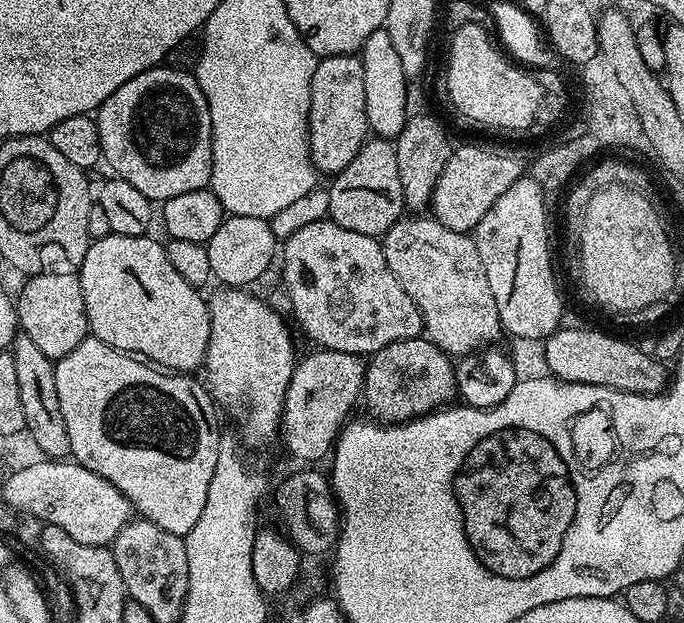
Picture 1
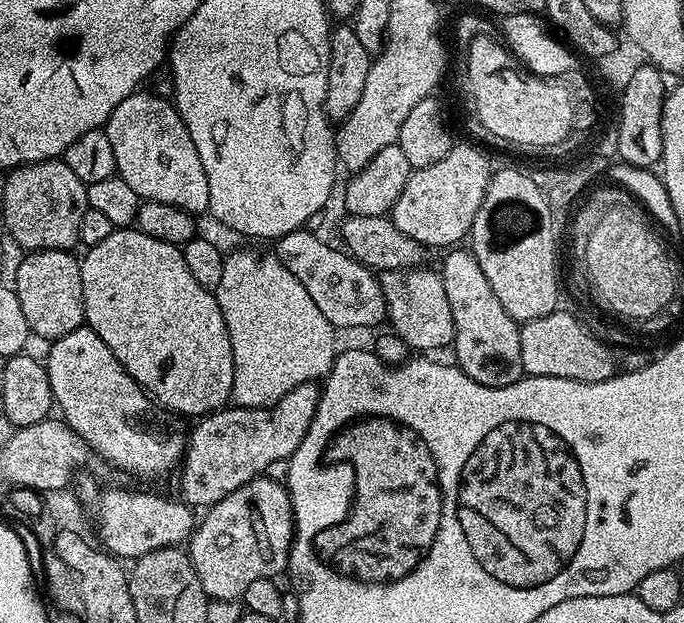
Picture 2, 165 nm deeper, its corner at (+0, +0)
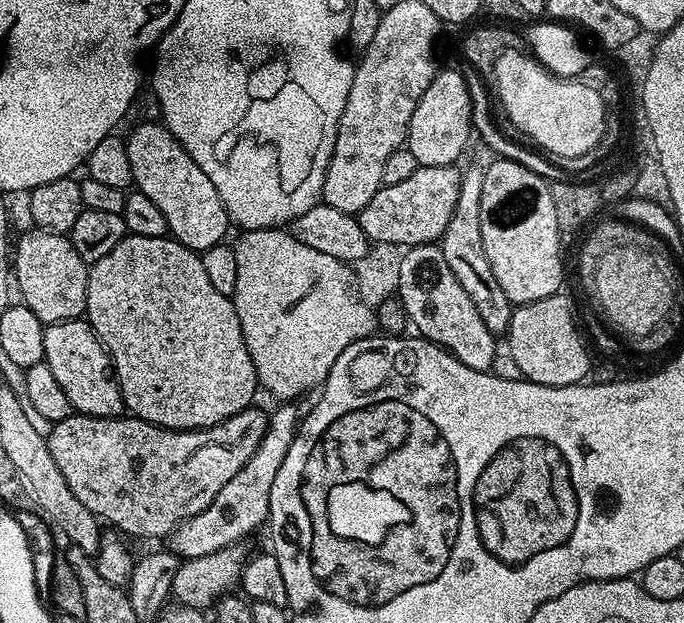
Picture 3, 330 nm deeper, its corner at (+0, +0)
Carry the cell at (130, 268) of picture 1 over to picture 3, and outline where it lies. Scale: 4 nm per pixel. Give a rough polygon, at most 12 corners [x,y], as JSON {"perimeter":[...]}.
{"perimeter":[[168,236],[88,270],[86,319],[135,419],[253,407],[232,297]]}

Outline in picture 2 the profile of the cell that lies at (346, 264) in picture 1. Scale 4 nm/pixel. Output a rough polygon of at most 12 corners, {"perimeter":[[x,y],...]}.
{"perimeter":[[384,270],[391,331],[409,349],[448,348],[454,314],[439,271]]}

